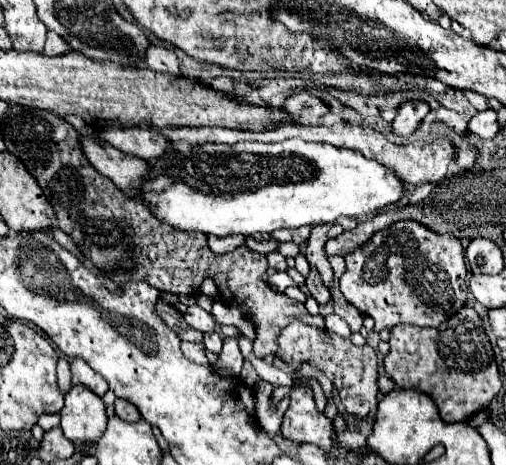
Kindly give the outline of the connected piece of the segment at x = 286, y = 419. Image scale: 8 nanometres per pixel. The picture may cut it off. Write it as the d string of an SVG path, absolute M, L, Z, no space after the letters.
M287 387L281 389L281 391L287 391L289 395L289 409L285 411L283 415L283 423L281 423L281 433L283 437L291 439L293 443L311 443L311 445L317 445L321 449L329 449L333 447L333 427L331 427L331 421L317 409L315 405L315 393L311 387L299 387L299 389L293 389L289 391Z

